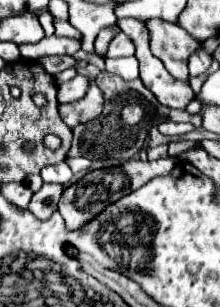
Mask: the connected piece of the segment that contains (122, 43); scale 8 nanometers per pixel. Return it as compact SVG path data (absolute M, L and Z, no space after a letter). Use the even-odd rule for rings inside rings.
M118 33L116 37L112 37L108 45L108 57L128 57L128 55L134 55L134 45L124 33Z

